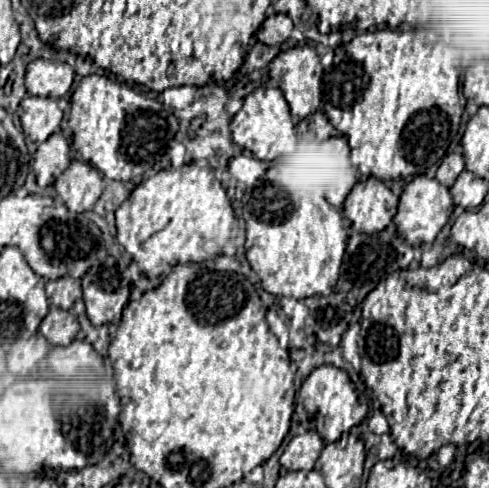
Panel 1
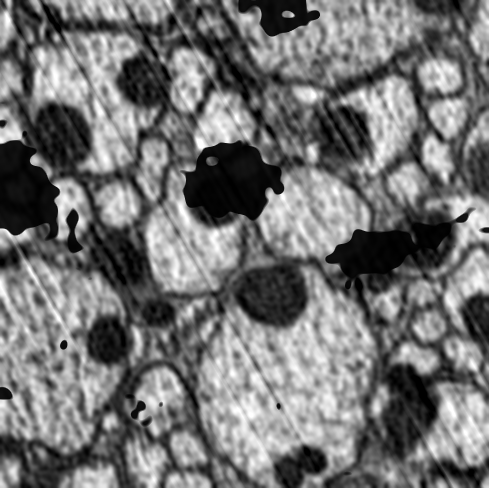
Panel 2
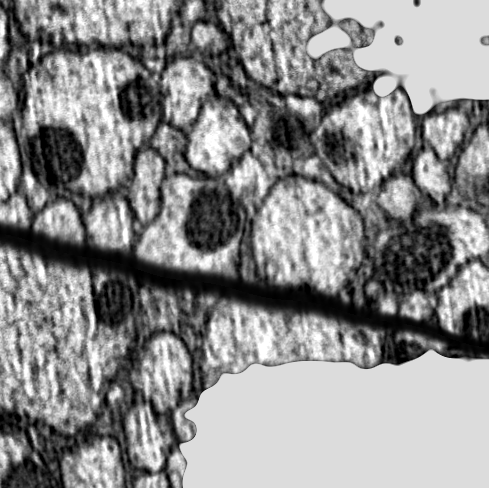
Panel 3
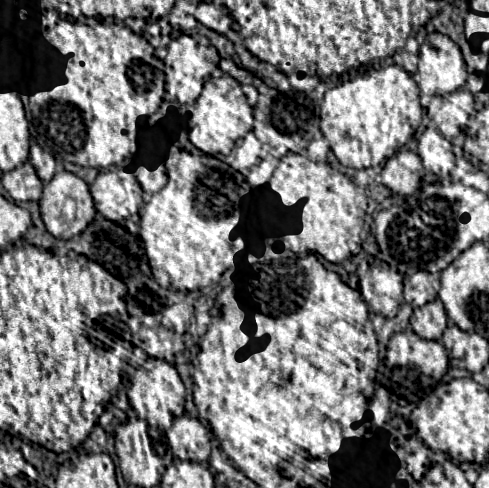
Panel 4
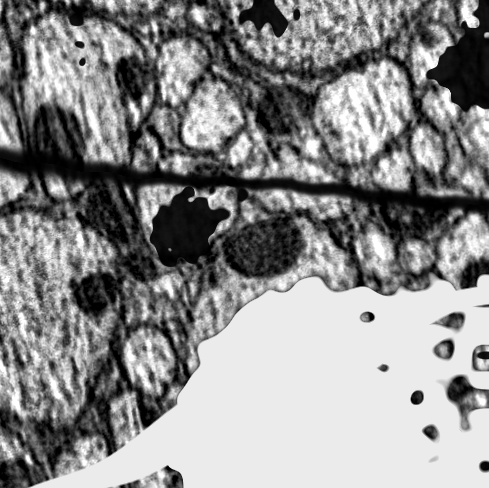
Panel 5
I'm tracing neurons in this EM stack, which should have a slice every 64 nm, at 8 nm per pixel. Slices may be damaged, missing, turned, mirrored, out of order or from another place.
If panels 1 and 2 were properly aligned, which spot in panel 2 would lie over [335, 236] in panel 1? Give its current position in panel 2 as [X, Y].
[153, 236]

